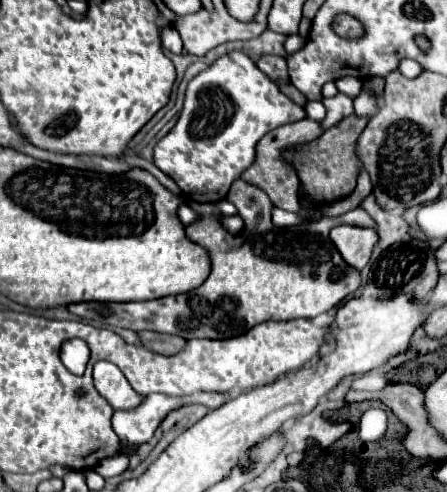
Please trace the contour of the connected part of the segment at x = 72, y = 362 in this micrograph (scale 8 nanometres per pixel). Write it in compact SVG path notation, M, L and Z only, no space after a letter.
M77 338L69 339L63 343L60 351L63 365L75 375L83 375L90 351L85 341Z

